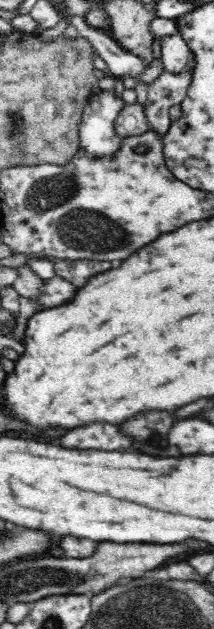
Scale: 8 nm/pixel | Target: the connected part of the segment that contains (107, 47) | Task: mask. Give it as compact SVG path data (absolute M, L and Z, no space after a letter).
M71 17L70 23L79 31L79 36L91 42L97 55L109 67L108 74L113 78L134 78L143 73L146 65L137 56L125 51L112 37L101 29L95 29L86 23L85 18Z

